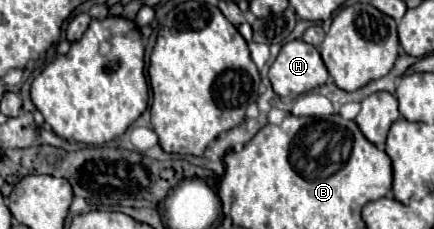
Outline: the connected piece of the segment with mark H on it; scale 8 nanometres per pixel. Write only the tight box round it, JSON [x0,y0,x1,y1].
[269,39,329,97]

